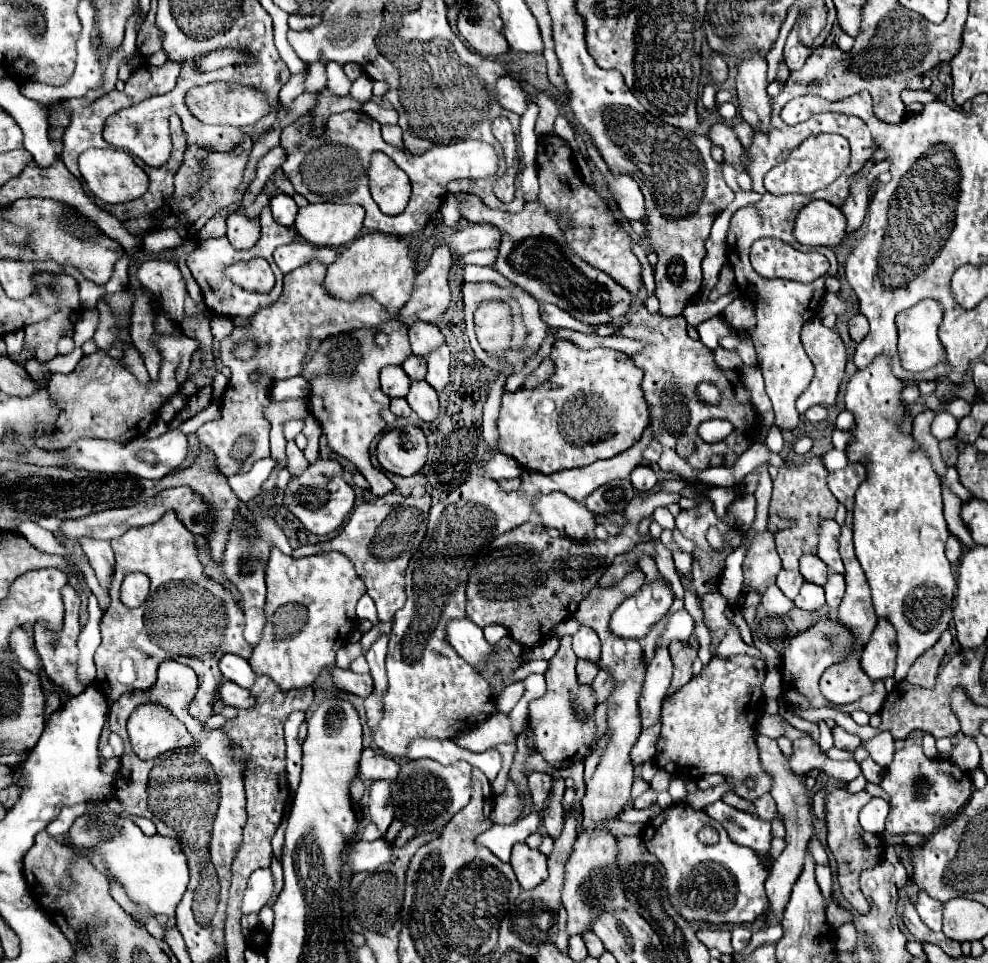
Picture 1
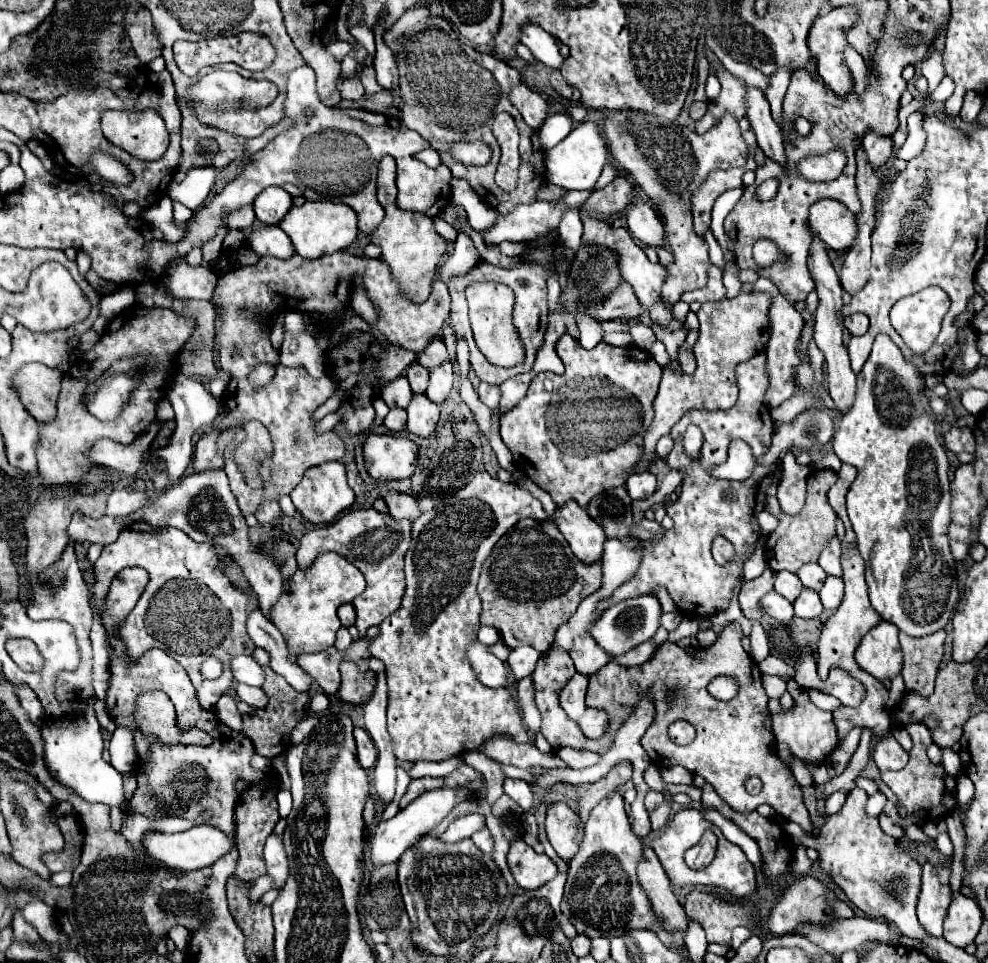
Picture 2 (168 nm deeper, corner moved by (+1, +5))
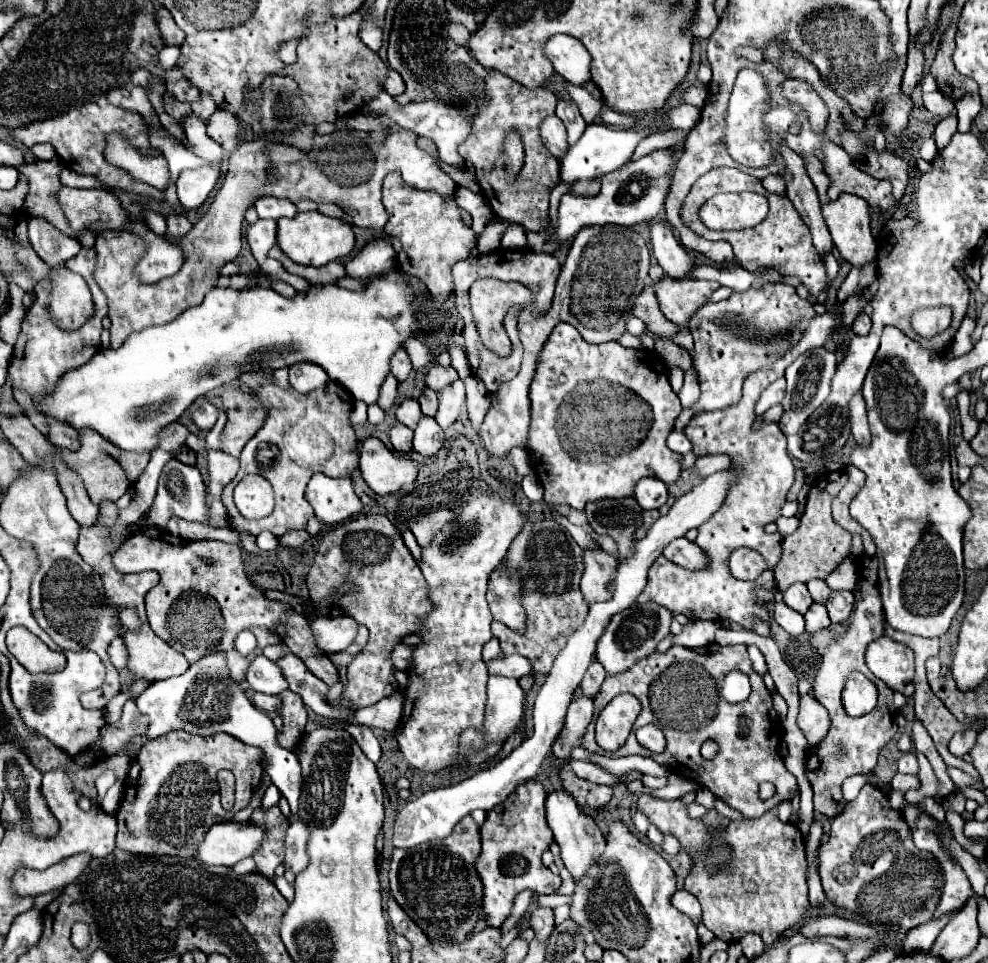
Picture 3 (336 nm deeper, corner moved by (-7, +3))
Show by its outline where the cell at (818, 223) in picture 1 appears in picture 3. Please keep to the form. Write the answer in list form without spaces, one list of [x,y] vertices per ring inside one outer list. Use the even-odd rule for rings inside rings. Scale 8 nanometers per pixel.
[[[840,194],[840,198],[836,202],[828,202],[822,208],[822,214],[824,214],[826,226],[830,230],[832,242],[844,260],[848,260],[850,264],[860,268],[864,264],[870,264],[876,258],[876,240],[870,232],[870,208],[864,198],[858,198],[854,194]]]

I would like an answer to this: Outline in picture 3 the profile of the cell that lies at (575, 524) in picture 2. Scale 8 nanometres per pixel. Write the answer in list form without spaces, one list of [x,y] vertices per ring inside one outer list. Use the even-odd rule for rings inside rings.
[[[586,550],[584,560],[586,560],[586,570],[580,582],[584,600],[588,604],[594,604],[596,600],[610,600],[608,586],[610,580],[614,580],[618,562],[604,550]]]

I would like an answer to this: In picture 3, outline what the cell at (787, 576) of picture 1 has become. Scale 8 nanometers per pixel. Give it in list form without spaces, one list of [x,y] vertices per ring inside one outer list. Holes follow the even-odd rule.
[[[802,582],[792,584],[792,586],[784,592],[784,602],[786,602],[792,610],[796,610],[796,612],[800,612],[800,614],[806,614],[806,610],[808,610],[810,604],[812,604],[812,598],[810,598],[810,594],[808,594],[806,584],[802,584]]]

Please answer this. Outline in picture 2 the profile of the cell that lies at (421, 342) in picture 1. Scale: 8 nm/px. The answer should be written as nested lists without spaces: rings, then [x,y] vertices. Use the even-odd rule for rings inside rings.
[[[434,338],[434,342],[430,342],[426,346],[426,350],[422,350],[418,354],[418,362],[422,366],[426,366],[428,370],[432,370],[434,366],[440,366],[446,360],[448,360],[448,352],[446,352],[446,346],[444,346],[444,342],[440,338]]]

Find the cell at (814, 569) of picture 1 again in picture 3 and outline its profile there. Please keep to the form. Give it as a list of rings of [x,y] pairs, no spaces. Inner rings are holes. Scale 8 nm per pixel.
[[[810,580],[808,584],[808,590],[810,590],[810,596],[812,596],[812,600],[814,602],[820,602],[820,604],[824,604],[826,600],[828,600],[828,596],[830,596],[830,588],[826,588],[826,582],[824,580]]]

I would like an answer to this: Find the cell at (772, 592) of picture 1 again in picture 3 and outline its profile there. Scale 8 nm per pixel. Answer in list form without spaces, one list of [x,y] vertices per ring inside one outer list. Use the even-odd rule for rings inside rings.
[[[784,602],[774,604],[774,620],[784,628],[784,632],[788,632],[790,636],[800,636],[804,634],[804,616],[794,612],[792,608],[788,608]]]

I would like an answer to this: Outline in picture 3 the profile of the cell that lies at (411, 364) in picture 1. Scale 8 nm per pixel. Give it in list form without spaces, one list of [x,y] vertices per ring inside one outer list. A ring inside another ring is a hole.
[[[426,388],[422,392],[422,396],[418,398],[418,402],[420,402],[420,408],[422,408],[422,414],[424,416],[430,416],[430,418],[436,416],[436,412],[438,412],[438,398],[436,398],[436,392],[434,390]]]

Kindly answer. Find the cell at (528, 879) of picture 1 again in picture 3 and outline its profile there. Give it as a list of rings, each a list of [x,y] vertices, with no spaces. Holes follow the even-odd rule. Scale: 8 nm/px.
[[[528,780],[510,794],[510,800],[486,812],[486,820],[480,826],[482,852],[478,856],[478,876],[482,876],[484,886],[482,914],[492,928],[502,928],[512,912],[516,894],[522,890],[530,888],[536,894],[554,894],[560,888],[560,876],[552,874],[540,860],[542,852],[554,842],[544,816],[544,800],[546,792],[542,784],[538,780]]]

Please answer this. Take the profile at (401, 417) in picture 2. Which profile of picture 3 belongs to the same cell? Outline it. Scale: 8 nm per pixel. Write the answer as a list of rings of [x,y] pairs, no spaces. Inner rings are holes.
[[[396,424],[390,430],[390,442],[396,452],[410,452],[412,450],[412,430],[404,424]]]

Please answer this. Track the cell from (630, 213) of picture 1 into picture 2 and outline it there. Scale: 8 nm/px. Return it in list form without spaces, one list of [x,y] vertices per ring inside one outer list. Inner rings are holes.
[[[630,204],[626,208],[626,220],[628,220],[628,230],[640,242],[644,242],[648,246],[662,246],[664,244],[662,220],[646,204]]]

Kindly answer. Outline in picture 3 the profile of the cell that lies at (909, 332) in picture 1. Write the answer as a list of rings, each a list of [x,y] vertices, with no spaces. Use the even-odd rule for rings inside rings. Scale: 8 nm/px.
[[[924,308],[924,310],[918,310],[912,316],[912,326],[924,338],[936,336],[942,330],[946,330],[946,326],[950,326],[950,308]]]

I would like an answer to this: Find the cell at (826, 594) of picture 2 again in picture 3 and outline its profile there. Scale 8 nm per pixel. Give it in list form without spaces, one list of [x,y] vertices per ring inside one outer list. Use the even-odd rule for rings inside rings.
[[[832,592],[826,602],[826,610],[828,610],[832,624],[846,622],[854,610],[854,594],[852,592]]]

